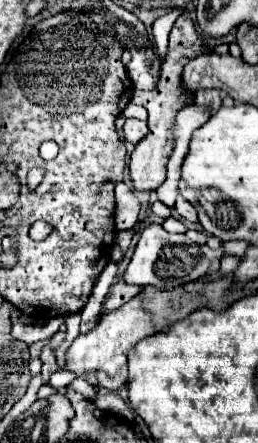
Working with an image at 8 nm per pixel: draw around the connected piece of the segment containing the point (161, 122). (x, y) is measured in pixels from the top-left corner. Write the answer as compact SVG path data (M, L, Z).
M180 16L170 32L170 44L168 44L168 52L166 58L162 62L162 74L160 74L160 82L156 84L154 90L144 92L144 90L134 90L132 96L132 104L142 104L148 110L148 136L142 138L136 144L136 150L130 156L130 176L132 176L132 184L134 184L134 192L152 192L156 190L164 178L166 178L166 164L168 158L172 156L172 148L174 148L174 132L172 132L172 124L176 114L194 104L194 94L182 84L182 70L188 64L190 58L196 58L200 54L206 52L206 44L202 42L200 34L196 32L196 26L192 22L190 16Z

